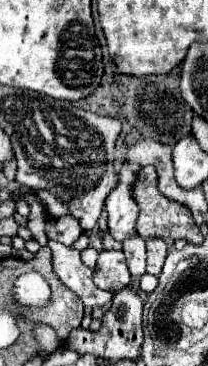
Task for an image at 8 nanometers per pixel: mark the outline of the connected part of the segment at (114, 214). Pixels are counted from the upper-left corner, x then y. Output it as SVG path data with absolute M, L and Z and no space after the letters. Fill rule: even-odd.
M123 161L119 171L119 183L105 199L105 209L109 215L109 231L117 241L135 233L135 221L139 217L139 207L133 199L135 181L137 173L129 167L127 161Z

